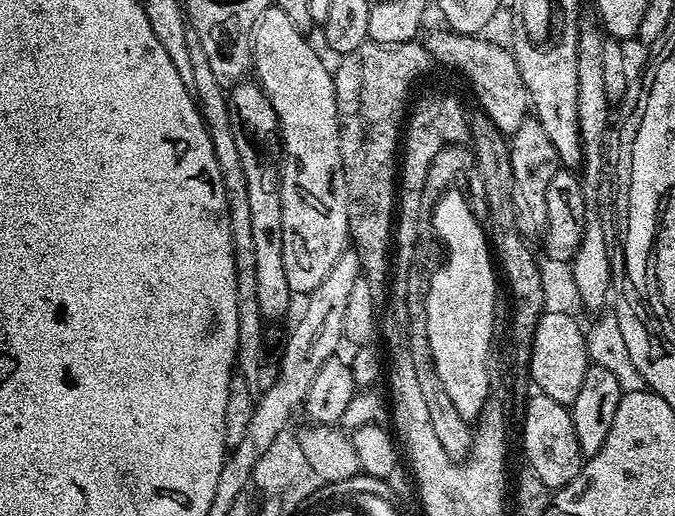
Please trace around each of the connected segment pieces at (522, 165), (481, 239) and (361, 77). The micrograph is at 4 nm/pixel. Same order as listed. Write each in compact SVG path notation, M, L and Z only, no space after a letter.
M527 118L518 126L518 130L510 138L510 162L512 163L512 187L516 202L516 219L520 235L525 238L543 237L546 226L546 190L550 190L550 178L561 171L558 150L554 150L550 138L546 138L546 130L542 130L535 118Z
M459 190L446 191L441 196L436 209L433 212L433 228L436 231L436 239L440 244L444 243L444 248L448 251L448 261L444 265L437 267L431 273L431 280L428 281L428 314L429 314L429 340L430 350L434 356L433 366L437 368L438 378L441 379L442 386L446 390L446 394L450 396L454 402L454 409L467 422L472 422L477 419L485 411L486 405L484 403L488 400L488 351L492 348L492 327L496 324L496 280L498 284L498 272L494 267L494 256L490 251L490 240L486 235L483 223L472 213L472 208L468 205L468 200L463 196Z
M369 40L345 53L333 75L349 239L359 254L361 273L378 306L385 303L388 276L390 284L392 272L393 228L398 200L398 151L409 107L408 98L414 82L430 66L431 56L421 41L392 43Z

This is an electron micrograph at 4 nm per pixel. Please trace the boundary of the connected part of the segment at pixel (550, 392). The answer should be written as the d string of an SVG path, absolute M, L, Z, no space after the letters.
M545 311L532 339L531 383L537 384L536 388L540 394L567 406L571 406L574 398L578 398L582 378L586 378L586 370L590 363L586 332L582 324L580 328L576 320L578 320L577 317L570 313Z

